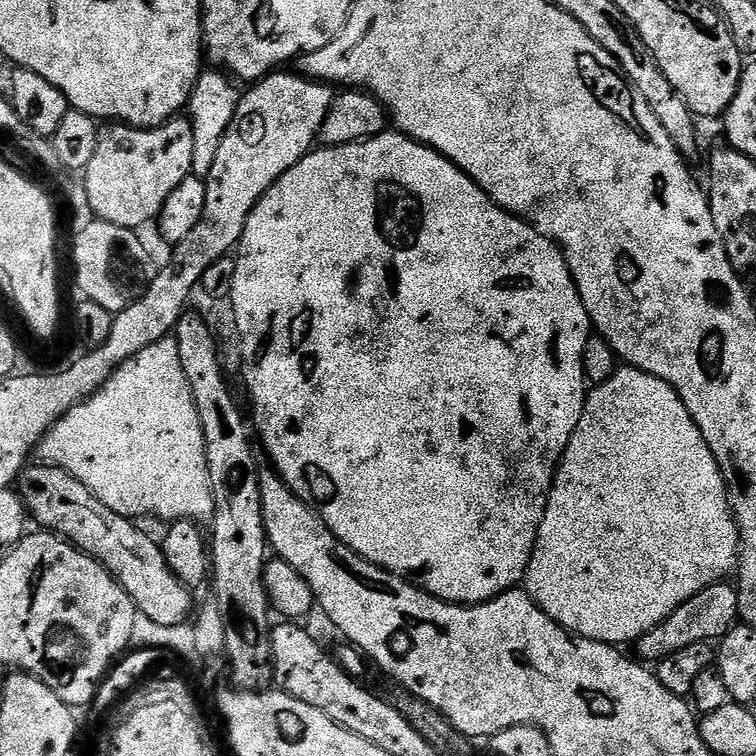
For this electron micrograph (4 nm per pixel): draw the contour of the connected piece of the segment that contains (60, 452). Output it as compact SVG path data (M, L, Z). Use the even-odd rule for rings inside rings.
M174 338L154 342L154 346L146 346L142 354L134 354L93 396L75 404L40 439L38 456L44 459L41 461L76 476L78 482L82 482L102 506L110 506L114 514L129 518L156 515L163 522L208 522L216 513L202 426L190 382L186 382L186 374L182 374L182 358L178 358L178 342Z

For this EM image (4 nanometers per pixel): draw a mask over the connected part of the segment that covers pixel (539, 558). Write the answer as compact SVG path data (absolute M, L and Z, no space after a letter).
M620 366L615 375L599 381L596 388L584 397L582 418L566 446L556 468L556 477L548 495L546 514L542 518L542 526L538 530L536 545L528 563L526 573L526 591L549 618L558 622L578 636L585 636L603 644L625 646L631 642L639 642L650 630L654 630L664 620L681 608L694 594L706 590L706 586L719 584L737 571L740 555L740 529L732 515L732 501L728 499L728 483L724 481L724 471L718 466L702 430L694 422L690 410L682 402L675 390L662 378L641 368Z

